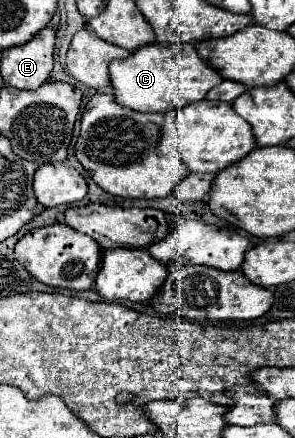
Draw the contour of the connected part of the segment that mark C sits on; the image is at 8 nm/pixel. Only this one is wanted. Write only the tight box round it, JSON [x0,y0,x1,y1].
[109,43,223,112]

